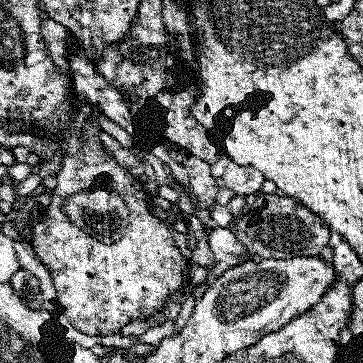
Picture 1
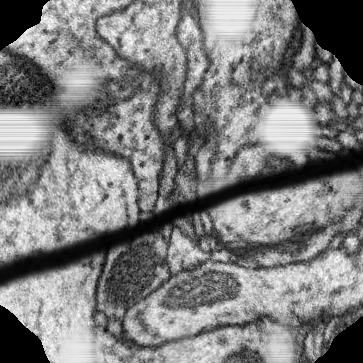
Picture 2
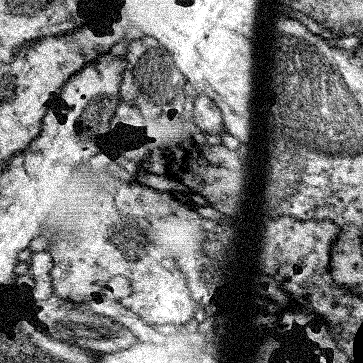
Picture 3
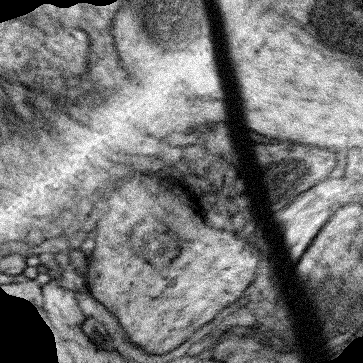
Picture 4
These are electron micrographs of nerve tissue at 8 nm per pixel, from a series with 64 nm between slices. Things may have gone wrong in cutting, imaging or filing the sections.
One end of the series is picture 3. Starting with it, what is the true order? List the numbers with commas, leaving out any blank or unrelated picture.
3, 2, 1, 4

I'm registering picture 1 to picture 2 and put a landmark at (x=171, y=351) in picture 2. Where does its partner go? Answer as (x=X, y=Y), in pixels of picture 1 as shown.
(x=308, y=316)

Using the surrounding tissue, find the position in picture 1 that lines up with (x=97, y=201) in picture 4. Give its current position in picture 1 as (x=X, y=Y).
(x=68, y=165)

